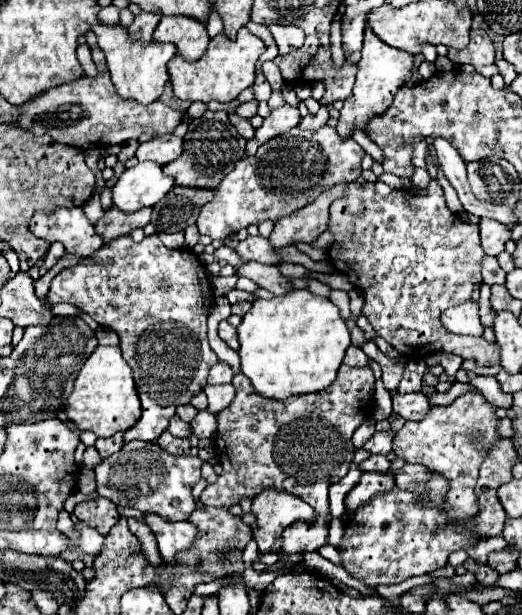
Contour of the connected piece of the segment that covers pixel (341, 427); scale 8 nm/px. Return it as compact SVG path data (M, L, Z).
M340 366L340 372L332 386L316 394L300 394L290 396L288 400L268 400L254 392L250 380L238 372L232 380L236 388L236 398L228 408L218 412L218 432L214 436L216 456L224 468L218 480L204 488L200 494L200 502L206 506L232 506L238 504L246 496L254 496L264 488L284 488L302 500L306 500L316 510L316 524L296 522L288 526L282 534L282 548L278 550L280 556L294 556L316 552L320 546L326 544L328 536L328 488L334 480L342 480L344 472L348 472L348 464L354 456L352 434L354 430L368 418L374 406L374 372L370 366Z

